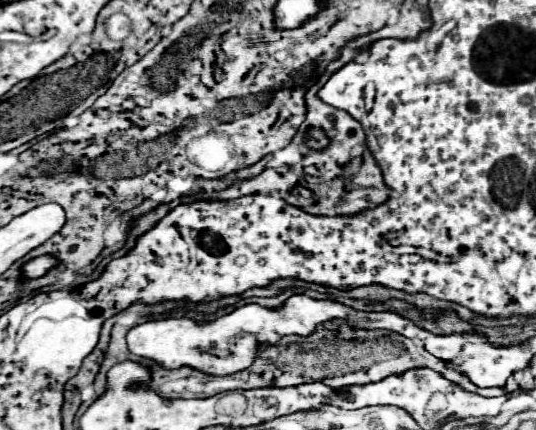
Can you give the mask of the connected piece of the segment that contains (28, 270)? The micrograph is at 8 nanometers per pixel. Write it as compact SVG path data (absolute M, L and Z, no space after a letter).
M55 255L35 257L35 259L27 261L27 263L21 267L21 279L23 279L23 281L29 281L29 279L43 277L51 267L57 267L57 265L59 265L59 259L57 259Z

